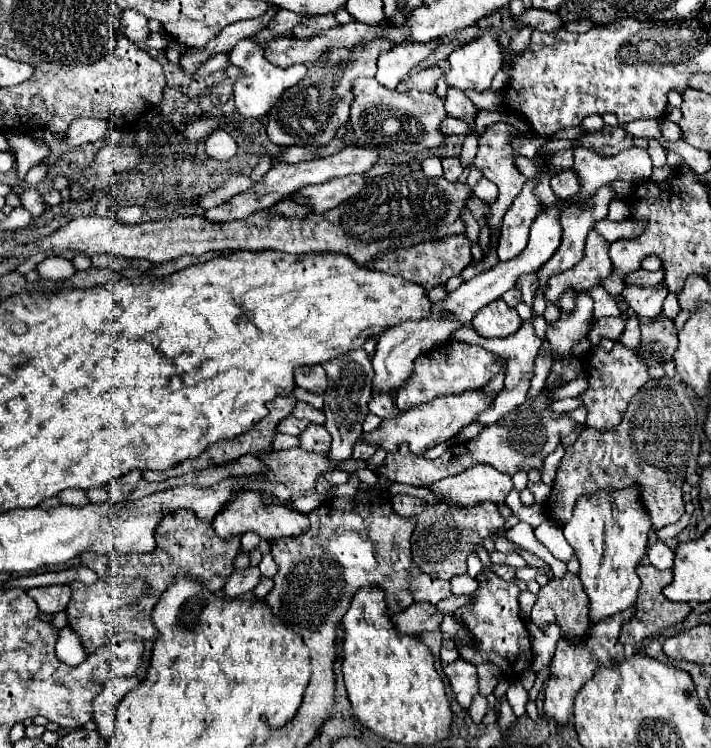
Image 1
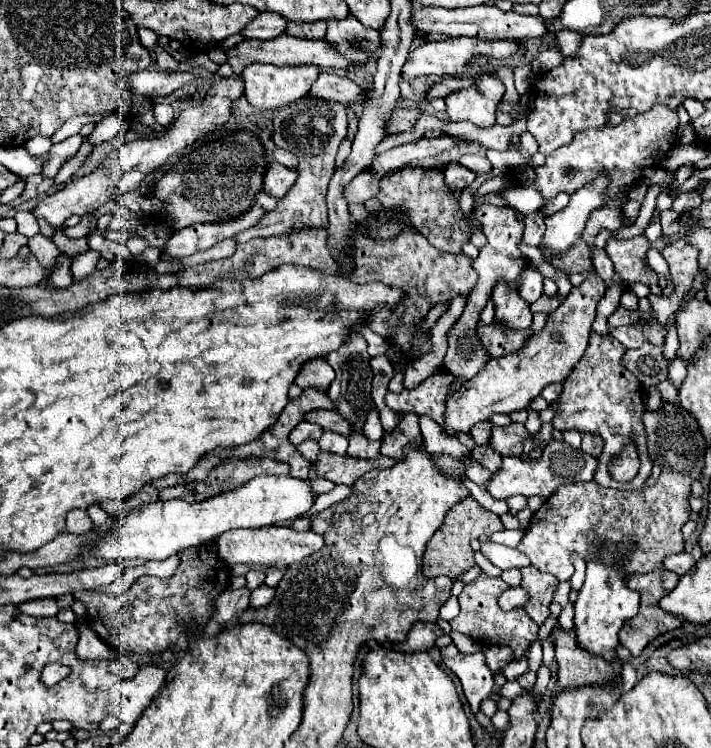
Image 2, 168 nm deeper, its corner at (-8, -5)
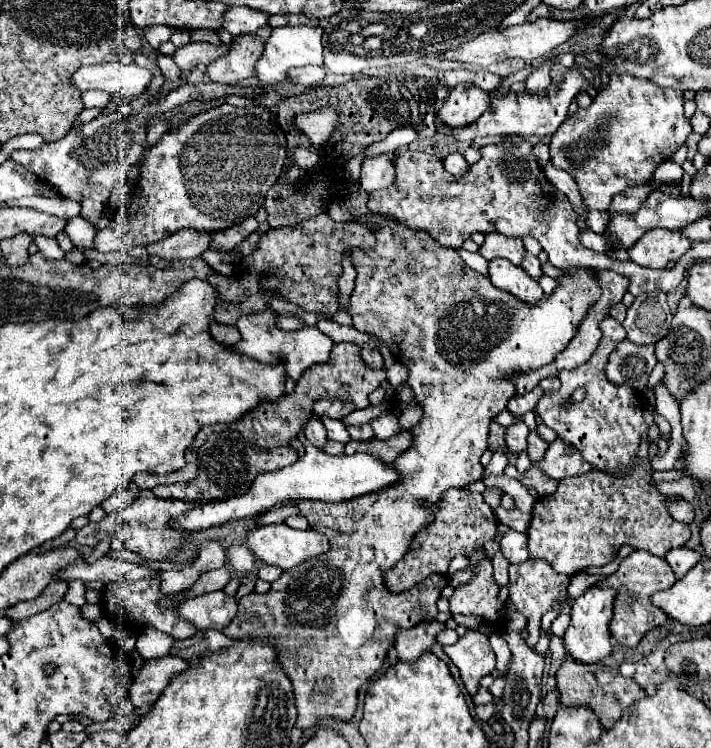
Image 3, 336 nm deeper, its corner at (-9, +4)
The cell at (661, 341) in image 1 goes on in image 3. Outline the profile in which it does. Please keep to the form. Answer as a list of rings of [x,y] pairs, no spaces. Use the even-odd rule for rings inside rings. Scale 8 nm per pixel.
[[[624,339],[610,353],[604,373],[614,385],[630,385],[636,391],[644,391],[656,363],[654,345],[636,345]]]

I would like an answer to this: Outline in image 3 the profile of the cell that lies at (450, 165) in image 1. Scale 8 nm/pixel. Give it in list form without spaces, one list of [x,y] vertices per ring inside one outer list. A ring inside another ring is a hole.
[[[450,153],[446,159],[444,159],[444,167],[446,167],[446,171],[448,173],[452,173],[452,175],[464,175],[468,169],[470,169],[470,165],[466,163],[466,159],[460,155],[460,153]]]

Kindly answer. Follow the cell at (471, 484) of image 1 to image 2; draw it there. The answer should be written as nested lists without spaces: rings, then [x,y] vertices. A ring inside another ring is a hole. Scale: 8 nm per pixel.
[[[551,440],[541,458],[533,460],[533,462],[523,462],[517,456],[511,458],[503,458],[503,466],[493,474],[493,478],[485,484],[485,490],[499,500],[507,500],[515,494],[521,496],[543,496],[549,498],[551,494],[555,494],[557,486],[561,484],[571,484],[571,482],[579,482],[579,480],[593,480],[597,470],[597,458],[571,448],[567,442],[559,442],[559,440]]]

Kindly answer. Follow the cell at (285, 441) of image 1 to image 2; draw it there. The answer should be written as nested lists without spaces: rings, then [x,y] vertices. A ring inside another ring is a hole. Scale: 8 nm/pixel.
[[[305,440],[305,442],[301,442],[301,444],[297,446],[297,450],[299,450],[299,454],[303,454],[309,462],[315,462],[315,458],[317,458],[317,454],[319,454],[319,444],[317,444],[315,440]]]

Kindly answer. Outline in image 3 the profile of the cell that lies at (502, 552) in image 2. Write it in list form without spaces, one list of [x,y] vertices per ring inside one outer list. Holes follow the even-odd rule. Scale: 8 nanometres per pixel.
[[[508,529],[500,539],[500,549],[510,563],[522,563],[528,559],[528,535]]]

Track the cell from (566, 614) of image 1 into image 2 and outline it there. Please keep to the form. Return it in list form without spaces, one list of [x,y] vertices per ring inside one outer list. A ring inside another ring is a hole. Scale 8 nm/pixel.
[[[555,628],[551,634],[555,644],[555,660],[559,664],[561,690],[583,684],[607,684],[607,680],[615,676],[615,670],[609,662],[605,662],[605,658],[589,654],[579,646],[575,630]]]

